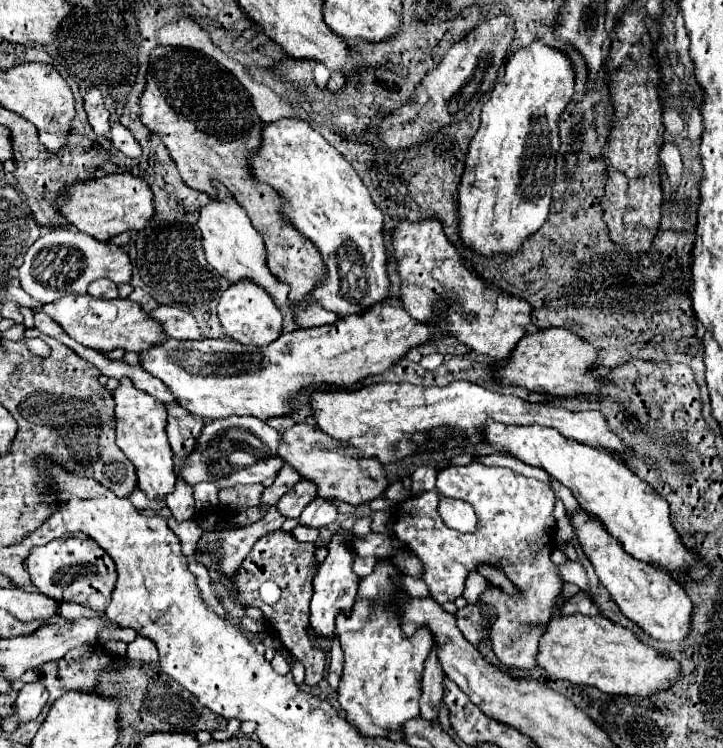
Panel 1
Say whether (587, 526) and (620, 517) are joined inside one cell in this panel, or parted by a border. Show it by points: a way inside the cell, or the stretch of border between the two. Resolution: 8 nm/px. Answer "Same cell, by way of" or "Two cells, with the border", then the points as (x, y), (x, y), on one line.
Two cells, with the border (579, 506), (584, 511), (588, 511), (589, 514), (597, 517), (604, 524), (605, 530), (608, 530), (608, 533), (614, 539), (617, 539), (622, 546)

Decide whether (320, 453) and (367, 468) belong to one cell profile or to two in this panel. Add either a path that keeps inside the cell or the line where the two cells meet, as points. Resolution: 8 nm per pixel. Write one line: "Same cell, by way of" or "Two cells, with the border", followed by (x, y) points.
Same cell, by way of (355, 470)

